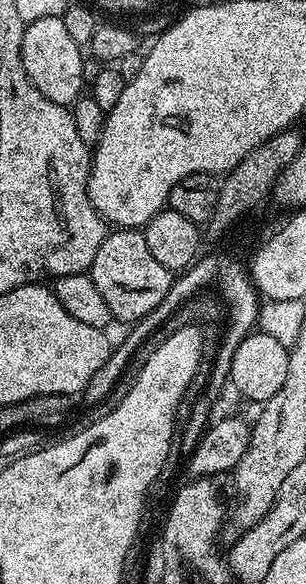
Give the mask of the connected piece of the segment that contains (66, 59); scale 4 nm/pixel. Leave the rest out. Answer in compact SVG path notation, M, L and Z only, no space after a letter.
M41 17L41 21L26 24L21 41L21 61L29 81L49 101L64 105L74 104L84 94L83 82L84 52L81 44L73 41L73 36L65 30L65 21L61 17Z

